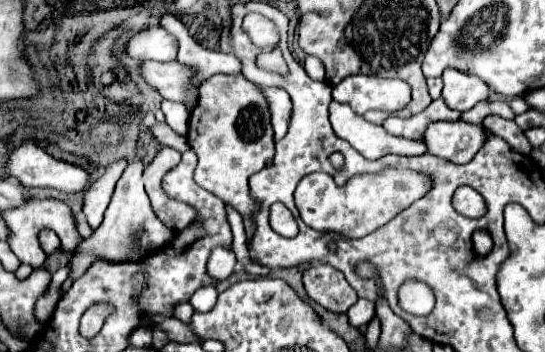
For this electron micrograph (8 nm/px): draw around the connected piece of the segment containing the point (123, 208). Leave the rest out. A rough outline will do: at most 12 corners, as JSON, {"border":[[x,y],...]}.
{"border":[[138,159],[130,163],[102,225],[72,253],[70,279],[96,261],[172,241],[152,211]]}

